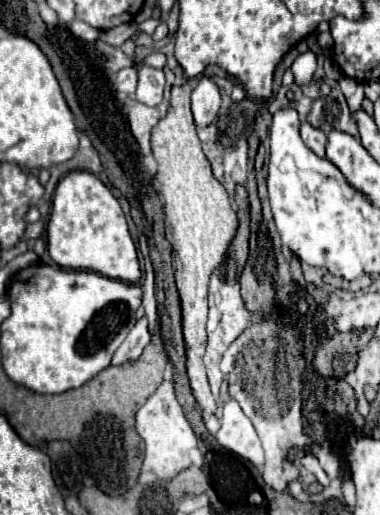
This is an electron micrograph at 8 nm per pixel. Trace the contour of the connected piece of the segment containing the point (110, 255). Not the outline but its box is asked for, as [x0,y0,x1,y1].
[45,170,141,282]

